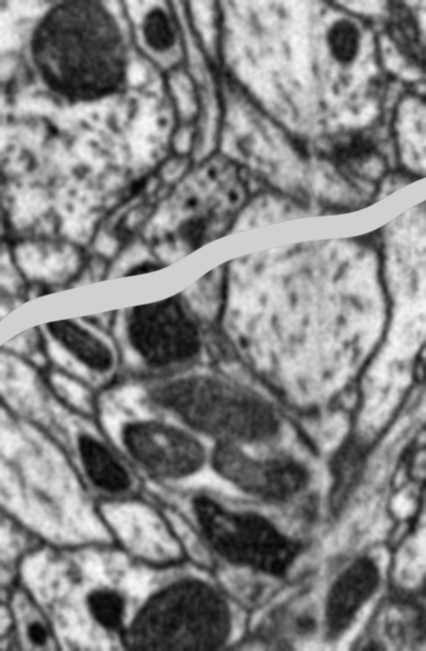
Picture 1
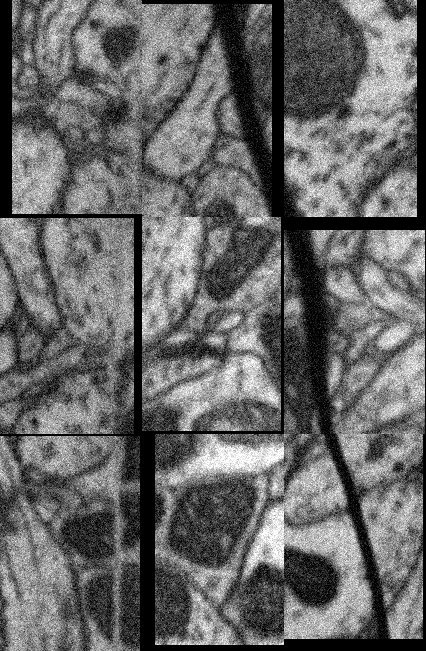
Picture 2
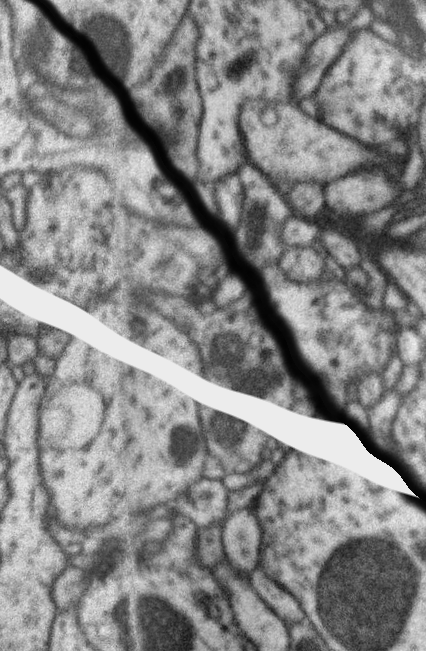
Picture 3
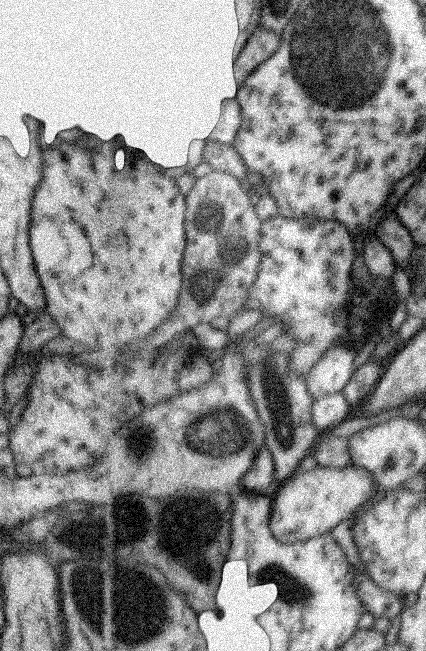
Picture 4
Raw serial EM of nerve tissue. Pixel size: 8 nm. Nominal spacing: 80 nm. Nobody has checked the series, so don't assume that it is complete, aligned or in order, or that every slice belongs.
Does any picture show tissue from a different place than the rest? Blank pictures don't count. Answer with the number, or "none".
none

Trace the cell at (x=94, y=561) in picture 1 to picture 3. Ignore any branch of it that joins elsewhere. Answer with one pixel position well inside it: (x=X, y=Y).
(x=252, y=42)

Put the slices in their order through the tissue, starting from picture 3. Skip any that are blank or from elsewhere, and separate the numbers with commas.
3, 4, 2, 1

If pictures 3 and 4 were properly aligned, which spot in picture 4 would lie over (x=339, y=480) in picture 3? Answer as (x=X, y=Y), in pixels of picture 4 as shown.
(x=316, y=161)

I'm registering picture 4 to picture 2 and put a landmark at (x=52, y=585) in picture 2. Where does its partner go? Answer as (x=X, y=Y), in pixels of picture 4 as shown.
(x=44, y=586)

